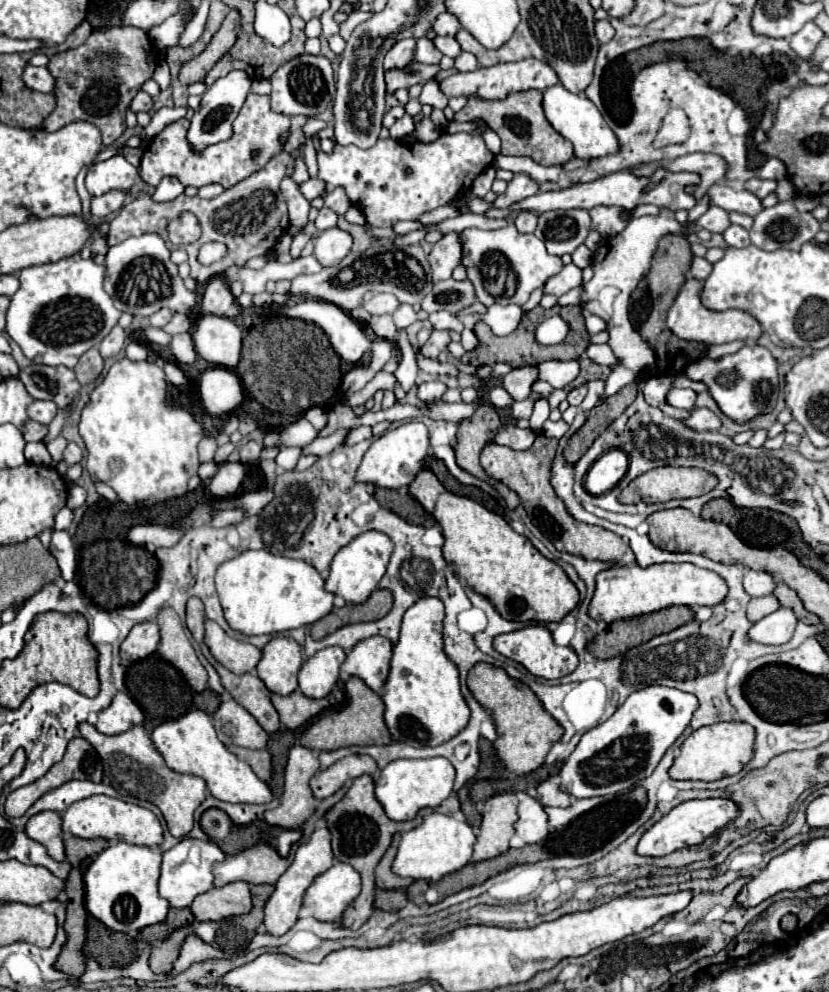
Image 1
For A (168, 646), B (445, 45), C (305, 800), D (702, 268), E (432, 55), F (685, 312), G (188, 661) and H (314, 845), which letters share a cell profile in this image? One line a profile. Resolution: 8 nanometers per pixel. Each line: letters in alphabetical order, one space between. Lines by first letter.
A G
B
C
D
E
F
H

